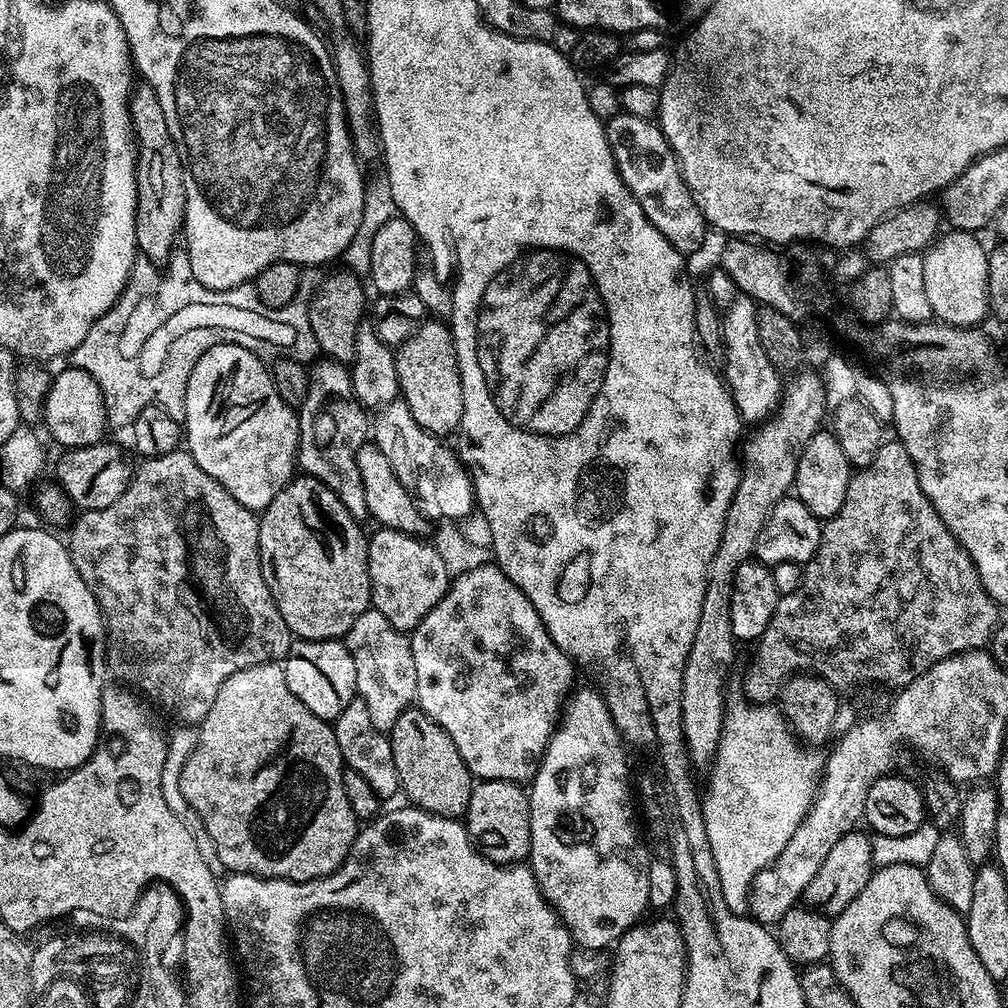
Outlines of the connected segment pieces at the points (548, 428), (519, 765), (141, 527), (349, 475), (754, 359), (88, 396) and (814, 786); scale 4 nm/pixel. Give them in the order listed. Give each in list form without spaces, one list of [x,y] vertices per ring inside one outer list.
[[[547,244],[544,248],[530,248],[514,262],[496,268],[490,286],[486,286],[484,292],[480,292],[480,300],[476,300],[476,320],[472,320],[472,356],[476,356],[476,368],[480,368],[484,392],[488,392],[492,408],[496,408],[496,416],[500,416],[512,432],[520,432],[520,436],[536,436],[536,440],[548,440],[548,444],[560,444],[560,440],[580,436],[580,428],[588,424],[596,400],[604,396],[604,384],[608,384],[608,372],[612,372],[612,308],[608,308],[608,300],[604,300],[604,292],[600,292],[600,280],[596,280],[596,272],[592,272],[592,264]]]
[[[495,563],[480,564],[477,568],[462,573],[457,580],[455,577],[449,583],[448,593],[438,602],[438,606],[434,606],[434,610],[430,610],[430,614],[426,614],[426,618],[422,618],[420,625],[410,633],[410,639],[414,654],[414,674],[418,674],[415,703],[431,720],[438,722],[438,726],[442,726],[442,730],[446,730],[446,734],[450,734],[454,746],[458,746],[458,754],[462,754],[473,777],[477,781],[505,780],[519,785],[535,780],[536,772],[540,768],[540,761],[544,758],[544,751],[548,749],[552,735],[556,733],[562,709],[573,691],[572,668],[574,669],[574,661],[552,641],[548,629],[538,618],[536,607],[530,602],[530,598],[526,598],[526,594],[522,594],[522,590],[518,590],[518,586],[514,586],[514,582],[510,582],[508,575]]]
[[[177,450],[165,456],[153,456],[145,459],[141,468],[135,469],[128,489],[118,498],[118,502],[110,502],[102,510],[81,511],[72,533],[66,536],[66,547],[74,562],[74,570],[86,582],[86,586],[94,594],[104,617],[106,629],[106,668],[112,672],[121,685],[131,686],[137,693],[143,694],[153,705],[157,704],[164,712],[169,712],[176,720],[184,724],[199,725],[206,718],[210,706],[214,706],[214,698],[218,698],[218,690],[230,674],[238,674],[238,670],[246,670],[250,666],[283,661],[293,646],[292,631],[286,626],[282,614],[272,597],[270,586],[262,574],[260,565],[260,522],[253,509],[242,506],[221,486],[217,480],[210,478],[198,462],[186,450]]]
[[[324,358],[310,372],[306,402],[300,405],[298,464],[307,475],[318,478],[350,510],[355,520],[369,519],[366,490],[356,461],[358,451],[370,436],[370,416],[352,394],[352,374],[343,363]]]
[[[722,270],[709,274],[706,292],[712,297],[714,306],[720,312],[726,357],[726,363],[722,369],[723,379],[731,391],[732,400],[740,412],[741,421],[748,423],[749,420],[752,426],[759,425],[769,419],[780,407],[782,376],[772,365],[770,358],[766,358],[766,350],[762,350],[756,321],[758,305]]]
[[[68,366],[65,372],[56,372],[43,402],[42,424],[64,450],[101,443],[105,439],[104,428],[107,429],[109,423],[104,395],[96,379],[75,366]]]
[[[743,703],[727,709],[724,731],[720,734],[720,742],[711,761],[712,781],[708,784],[708,796],[706,792],[702,800],[704,825],[714,862],[718,866],[720,889],[728,904],[736,904],[738,913],[740,896],[750,896],[754,877],[782,854],[800,823],[811,811],[826,765],[825,757],[816,753],[819,751],[809,750],[797,739],[779,707]]]

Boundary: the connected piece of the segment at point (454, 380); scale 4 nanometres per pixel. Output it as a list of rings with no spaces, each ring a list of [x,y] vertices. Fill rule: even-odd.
[[[428,318],[421,328],[411,333],[396,352],[396,373],[400,383],[399,395],[410,406],[414,422],[434,436],[448,438],[462,422],[464,395],[460,367],[456,364],[456,345],[452,329],[443,319]]]

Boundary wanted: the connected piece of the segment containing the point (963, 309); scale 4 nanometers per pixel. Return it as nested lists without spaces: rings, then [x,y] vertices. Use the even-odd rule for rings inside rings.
[[[948,230],[923,253],[926,266],[926,298],[943,323],[964,328],[983,325],[988,306],[988,252],[970,232]],[[948,232],[948,233],[947,233]]]

